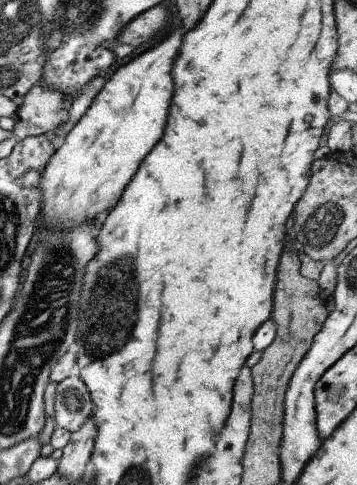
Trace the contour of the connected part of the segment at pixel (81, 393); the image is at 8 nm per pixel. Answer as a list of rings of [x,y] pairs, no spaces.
[[[75,372],[56,382],[55,387],[53,397],[55,410],[55,414],[53,415],[54,423],[69,433],[76,432],[84,424],[85,418],[91,416],[91,413],[93,413],[89,392]]]

